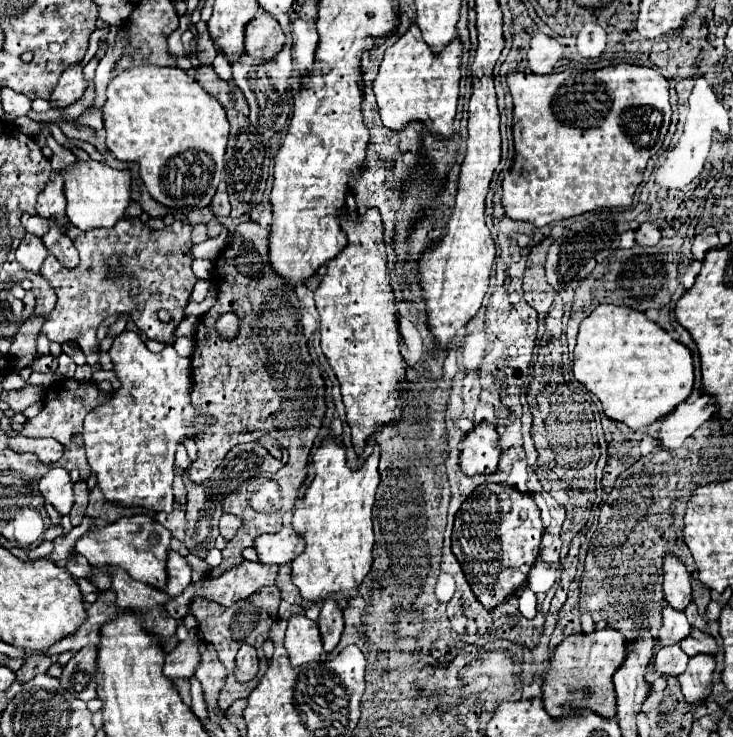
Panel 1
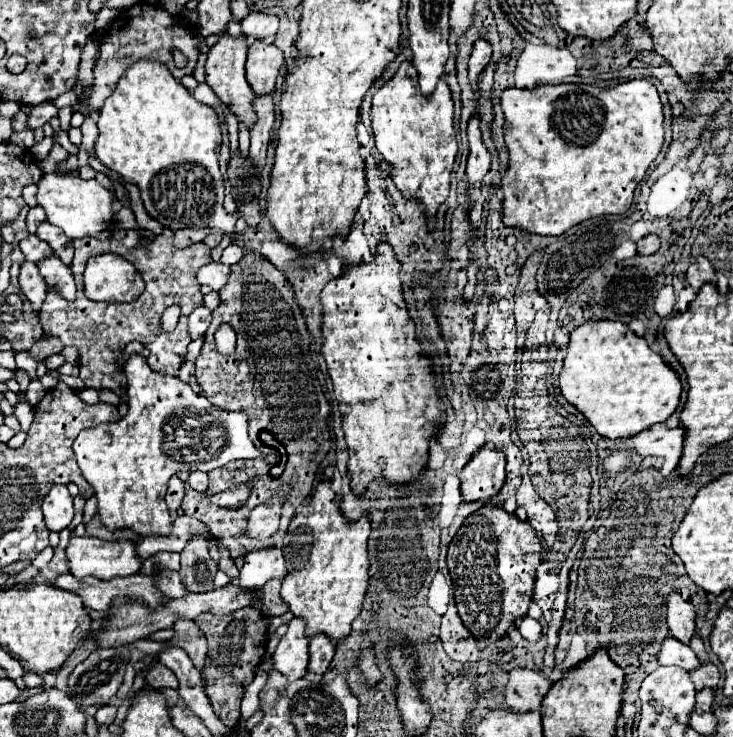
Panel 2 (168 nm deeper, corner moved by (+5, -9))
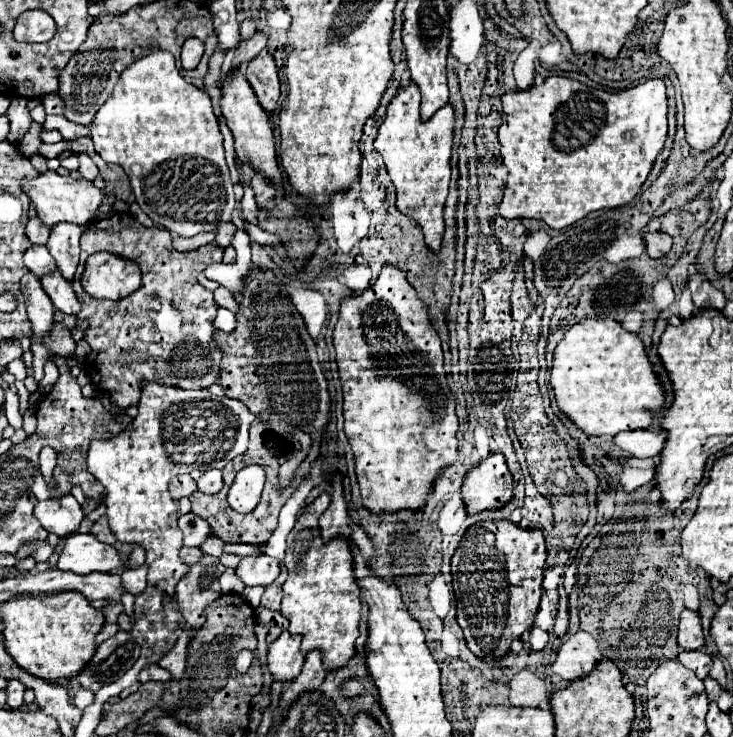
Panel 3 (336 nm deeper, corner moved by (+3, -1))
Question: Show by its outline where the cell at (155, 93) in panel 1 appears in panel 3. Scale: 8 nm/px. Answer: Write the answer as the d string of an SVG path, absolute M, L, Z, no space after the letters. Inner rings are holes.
M165 50L151 52L147 58L133 62L119 78L109 100L97 112L91 124L91 140L97 154L105 162L119 164L131 180L131 188L141 210L161 228L191 238L201 232L217 232L217 228L231 220L231 210L235 206L233 184L229 178L229 168L225 162L223 136L217 126L217 116L213 114L211 98L205 90L187 82L177 66L175 58ZM197 158L209 160L209 194L177 194L177 180L183 166L195 164Z

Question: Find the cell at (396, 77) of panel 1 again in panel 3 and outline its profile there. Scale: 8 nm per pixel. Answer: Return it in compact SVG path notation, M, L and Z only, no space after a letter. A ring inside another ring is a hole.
M411 82L407 90L399 90L387 106L383 124L375 138L375 150L383 156L391 182L397 190L397 210L415 220L425 236L431 252L439 252L443 240L443 204L451 180L451 144L453 144L453 108L443 106L431 120L419 120L419 88Z

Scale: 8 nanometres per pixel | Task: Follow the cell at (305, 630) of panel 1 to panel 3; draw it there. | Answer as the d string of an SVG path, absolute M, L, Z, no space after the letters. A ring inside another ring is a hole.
M287 630L269 646L267 652L267 670L271 672L273 682L291 682L301 674L305 656L299 650L301 638L289 634Z

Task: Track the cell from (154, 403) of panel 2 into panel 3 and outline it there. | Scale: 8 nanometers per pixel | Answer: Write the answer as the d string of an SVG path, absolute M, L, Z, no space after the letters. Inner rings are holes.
M145 382L139 414L131 426L117 438L95 440L89 448L87 466L107 488L105 504L113 534L119 542L145 548L145 564L149 566L147 588L135 596L135 626L131 630L133 638L143 648L143 654L123 676L127 688L137 682L143 666L159 662L159 658L175 646L185 624L177 610L175 586L189 572L189 566L179 558L179 550L183 548L183 534L177 526L179 506L171 498L167 486L171 478L183 474L191 464L199 470L223 468L235 456L243 454L247 450L249 426L253 420L255 416L239 400L219 398L219 402L215 402L207 390L181 390ZM163 596L171 596L171 604L163 604Z

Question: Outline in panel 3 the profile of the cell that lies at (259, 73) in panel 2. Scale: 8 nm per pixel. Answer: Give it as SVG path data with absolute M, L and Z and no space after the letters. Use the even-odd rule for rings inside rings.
M263 52L251 60L245 68L245 78L251 84L261 108L271 114L277 108L279 100L279 78L273 56L269 52Z

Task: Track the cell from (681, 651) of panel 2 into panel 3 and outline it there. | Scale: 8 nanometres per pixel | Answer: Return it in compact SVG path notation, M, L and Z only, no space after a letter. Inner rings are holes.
M695 650L695 652L679 652L679 662L693 670L697 674L697 678L705 680L709 676L709 670L711 670L711 656L701 652L701 650Z

